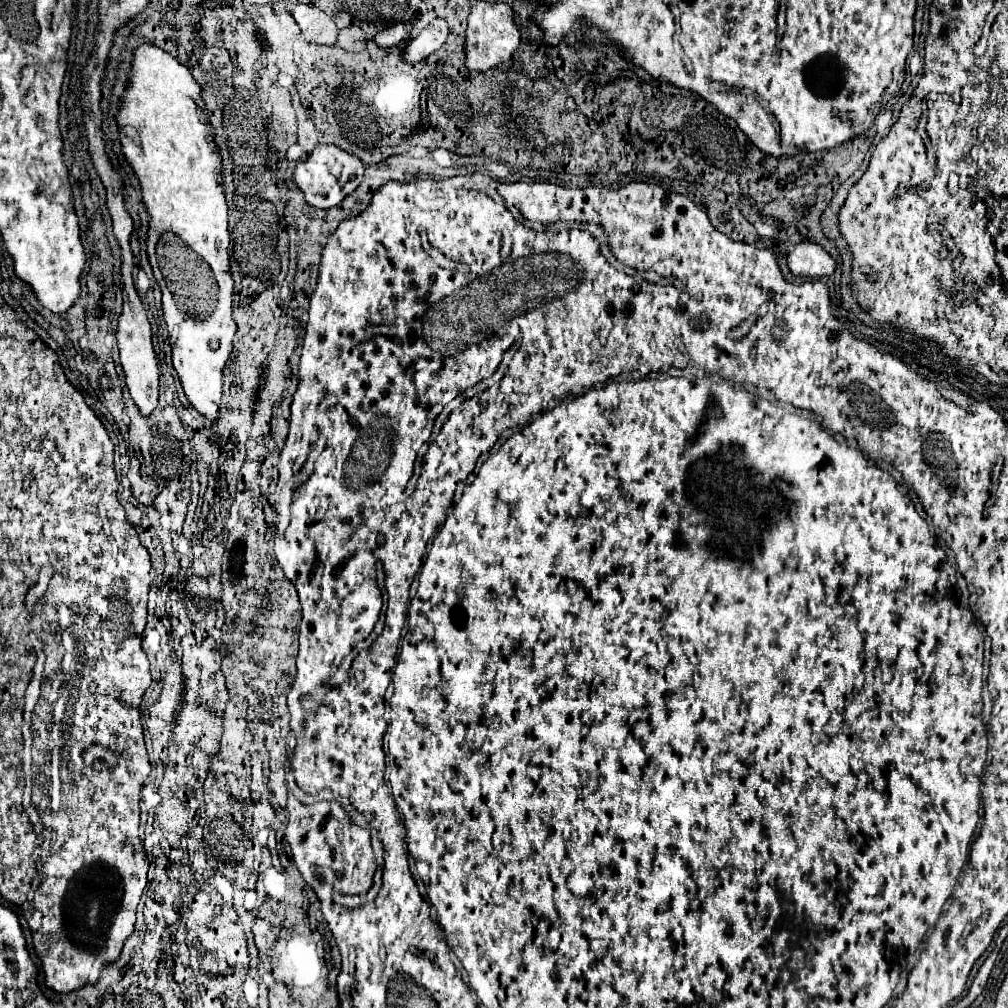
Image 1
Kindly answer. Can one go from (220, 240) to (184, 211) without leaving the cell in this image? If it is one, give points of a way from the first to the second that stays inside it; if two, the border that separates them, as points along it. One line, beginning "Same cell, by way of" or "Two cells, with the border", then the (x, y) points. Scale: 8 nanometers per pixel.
Same cell, by way of (221, 237)

